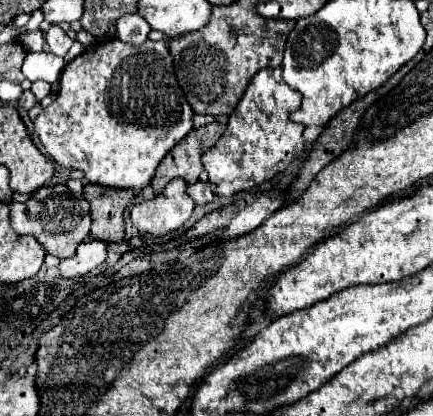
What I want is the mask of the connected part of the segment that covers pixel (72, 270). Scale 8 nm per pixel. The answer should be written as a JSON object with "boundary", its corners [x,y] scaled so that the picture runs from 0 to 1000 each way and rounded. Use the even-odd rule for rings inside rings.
{"boundary":[[[199,577],[180,591],[180,601],[166,620],[139,625],[139,635],[134,635],[139,668],[148,668],[148,673],[185,668],[185,663],[203,659],[208,649],[217,649],[222,639],[231,639],[240,625],[245,625],[245,587],[231,577]]]}

